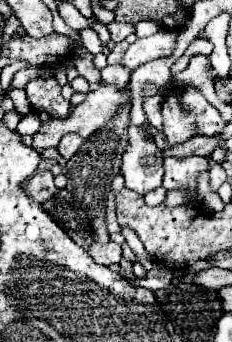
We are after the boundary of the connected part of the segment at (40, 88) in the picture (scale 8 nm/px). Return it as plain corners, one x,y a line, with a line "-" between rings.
37,77
27,83
25,91
35,113
43,111
55,119
65,119
69,115
71,103
61,95
61,85
55,81
55,77

